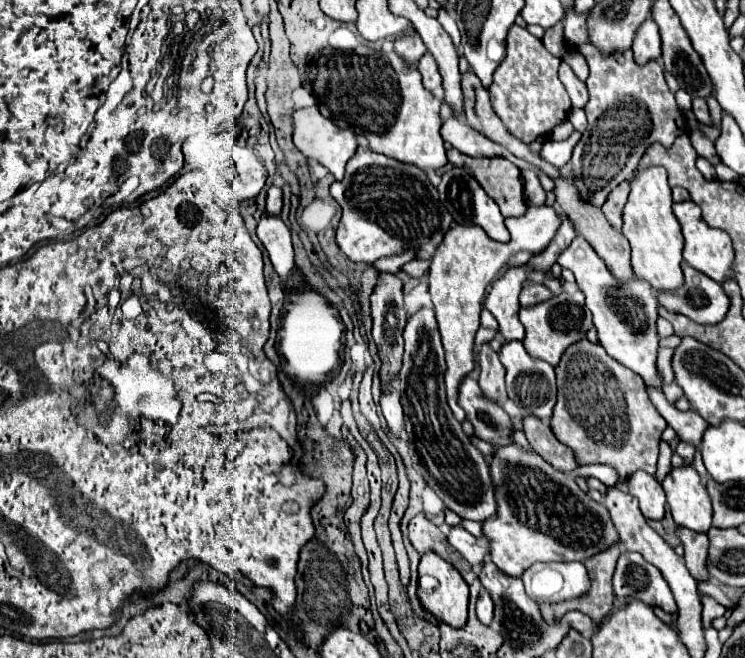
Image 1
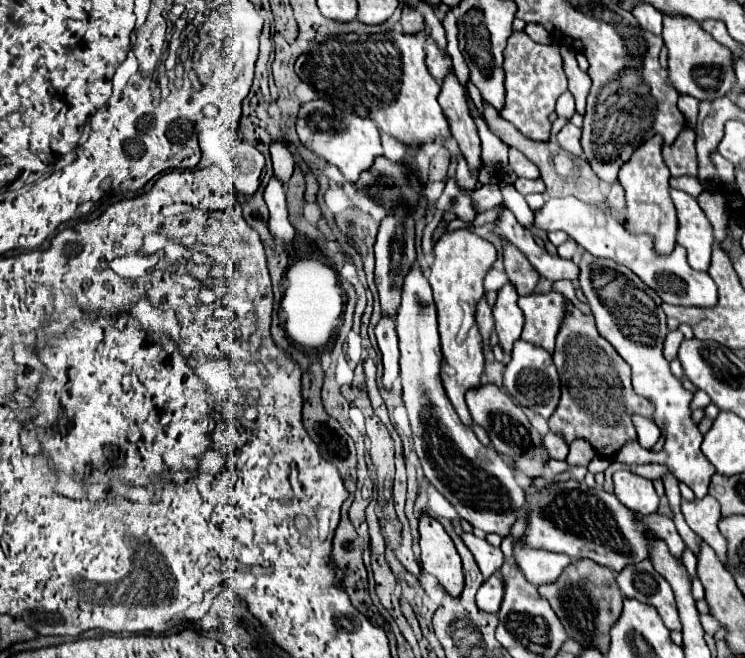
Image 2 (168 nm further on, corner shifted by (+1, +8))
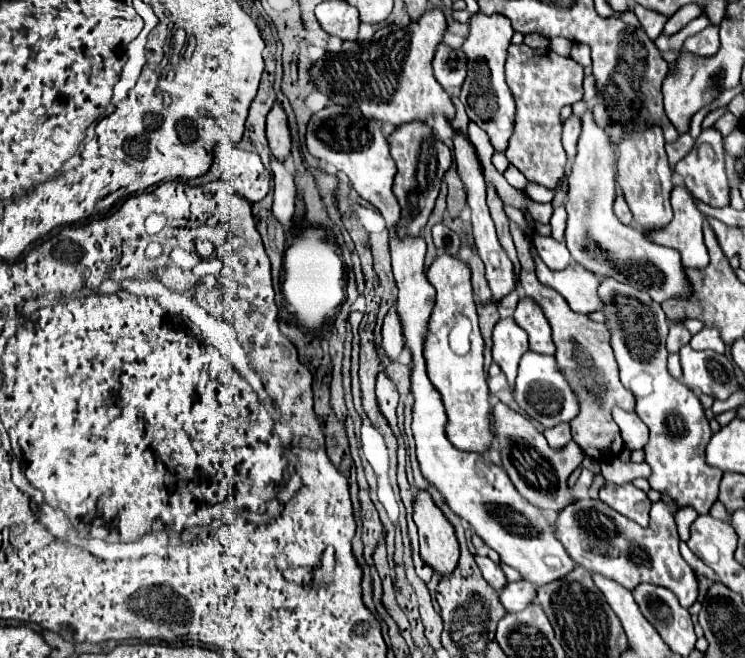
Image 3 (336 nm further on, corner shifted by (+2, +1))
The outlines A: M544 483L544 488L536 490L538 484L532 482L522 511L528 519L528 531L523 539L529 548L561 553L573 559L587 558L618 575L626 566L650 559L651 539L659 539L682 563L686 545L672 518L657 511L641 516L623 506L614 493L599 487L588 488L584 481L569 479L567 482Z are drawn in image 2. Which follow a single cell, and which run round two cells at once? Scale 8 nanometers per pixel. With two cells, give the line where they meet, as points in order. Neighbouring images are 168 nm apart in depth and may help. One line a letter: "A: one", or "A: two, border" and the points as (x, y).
A: one

